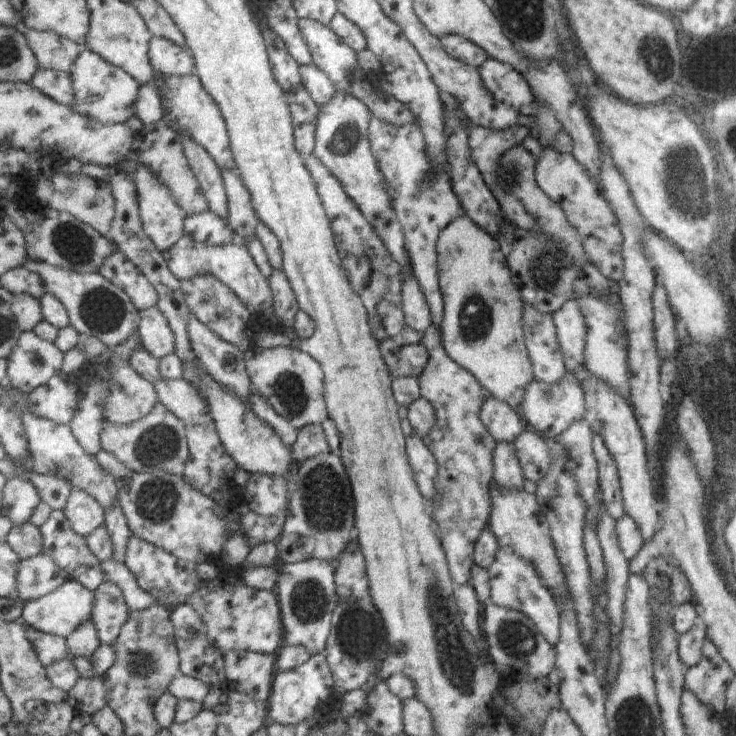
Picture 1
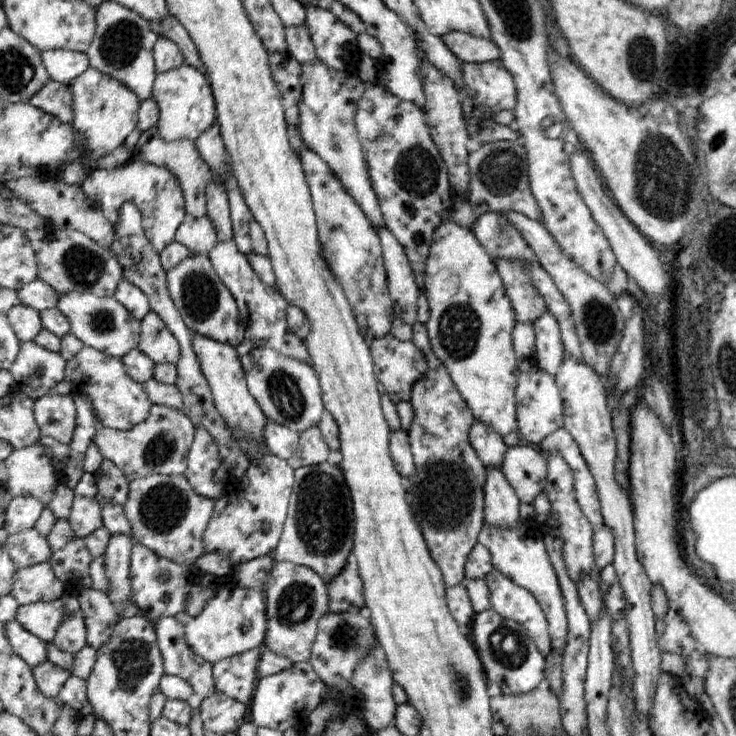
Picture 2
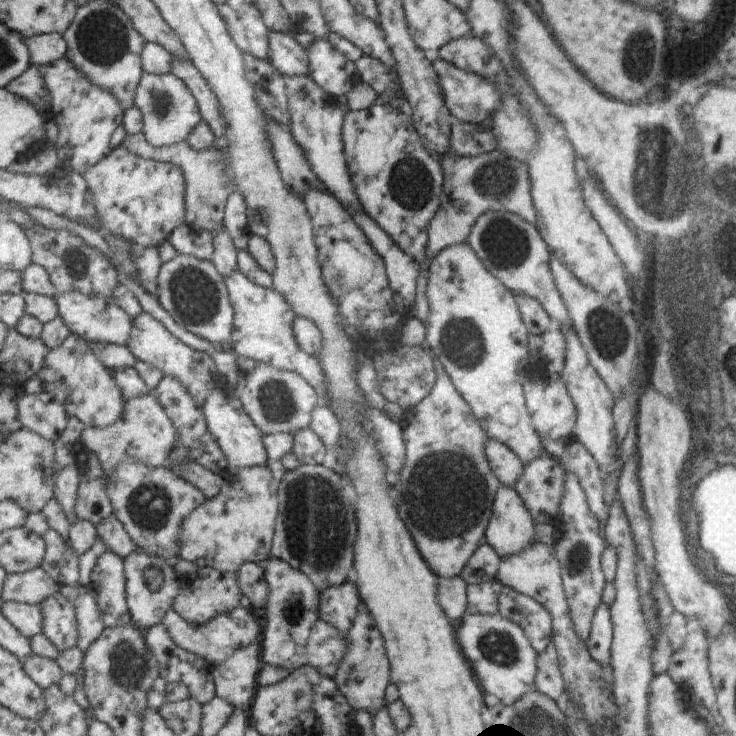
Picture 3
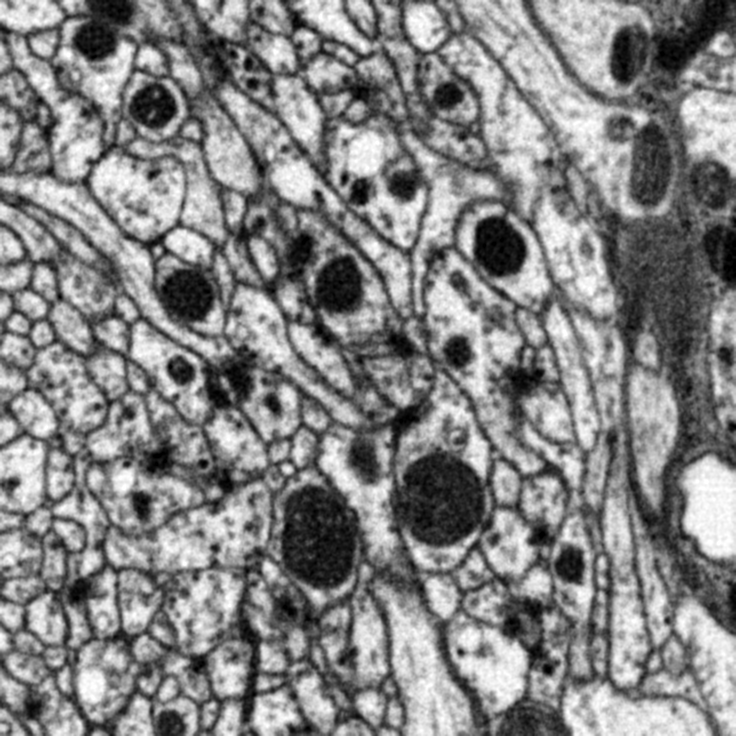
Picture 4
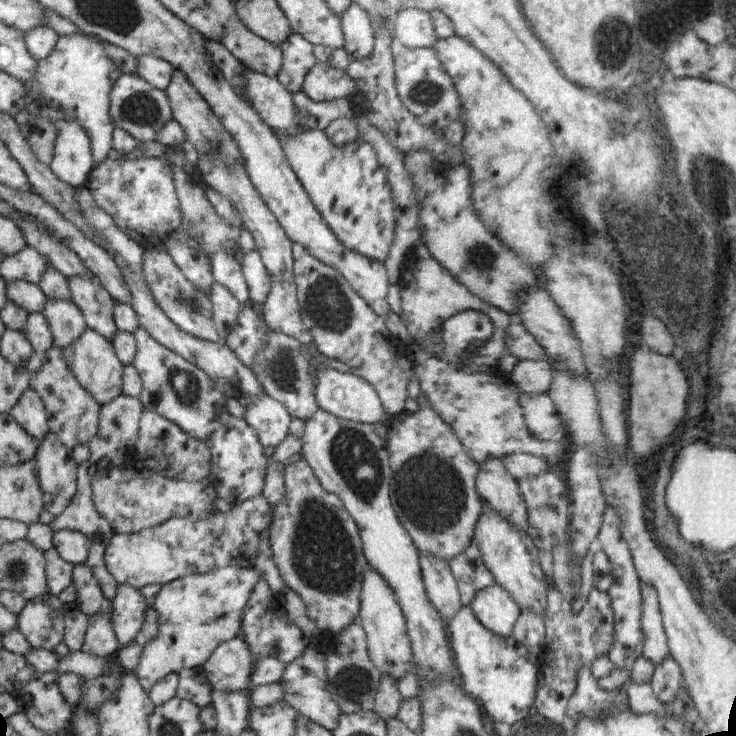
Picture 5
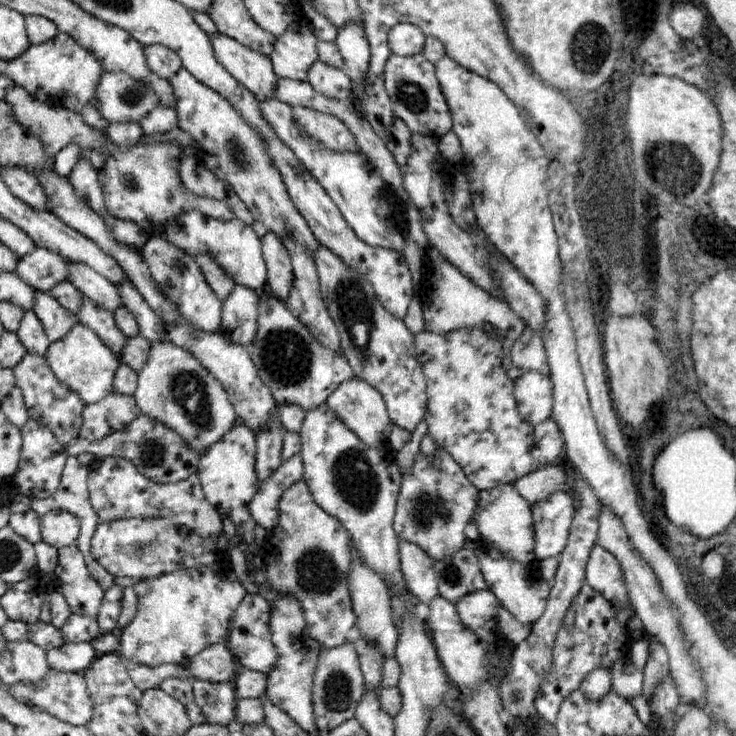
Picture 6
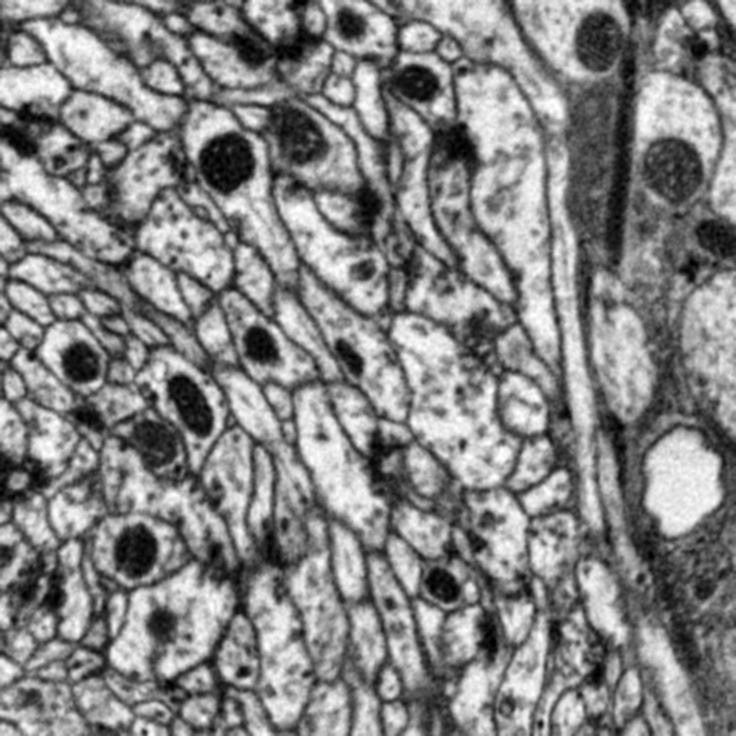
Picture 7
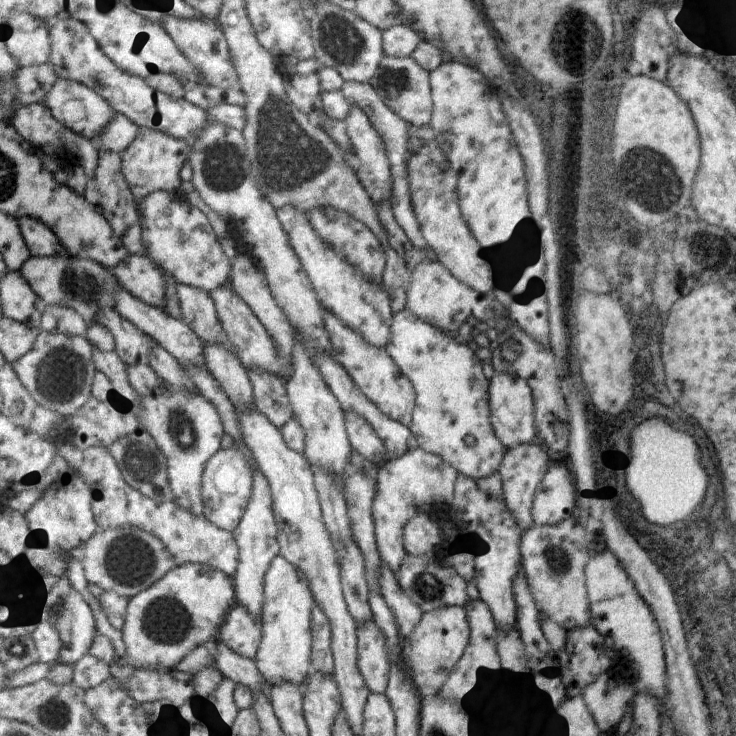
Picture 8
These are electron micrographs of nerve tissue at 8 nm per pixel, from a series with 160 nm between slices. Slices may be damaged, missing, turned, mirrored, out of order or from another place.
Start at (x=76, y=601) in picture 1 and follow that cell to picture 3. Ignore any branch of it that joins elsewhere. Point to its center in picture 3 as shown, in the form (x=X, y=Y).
(x=27, y=618)

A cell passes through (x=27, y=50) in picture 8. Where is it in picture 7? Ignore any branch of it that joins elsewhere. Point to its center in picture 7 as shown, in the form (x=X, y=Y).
(x=24, y=50)

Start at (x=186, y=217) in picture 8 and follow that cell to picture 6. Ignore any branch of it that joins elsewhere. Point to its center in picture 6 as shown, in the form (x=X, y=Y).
(x=238, y=247)

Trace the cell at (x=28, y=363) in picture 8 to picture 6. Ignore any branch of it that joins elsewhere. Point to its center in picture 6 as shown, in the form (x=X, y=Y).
(x=81, y=360)

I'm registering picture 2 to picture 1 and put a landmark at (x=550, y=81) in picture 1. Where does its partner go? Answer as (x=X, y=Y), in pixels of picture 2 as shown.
(x=549, y=79)

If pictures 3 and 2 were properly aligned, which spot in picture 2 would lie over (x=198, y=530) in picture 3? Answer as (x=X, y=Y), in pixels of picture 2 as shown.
(x=204, y=532)

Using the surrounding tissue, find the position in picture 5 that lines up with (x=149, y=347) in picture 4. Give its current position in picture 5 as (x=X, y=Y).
(x=153, y=351)

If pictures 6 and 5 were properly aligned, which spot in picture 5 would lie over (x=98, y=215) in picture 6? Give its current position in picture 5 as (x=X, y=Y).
(x=90, y=217)

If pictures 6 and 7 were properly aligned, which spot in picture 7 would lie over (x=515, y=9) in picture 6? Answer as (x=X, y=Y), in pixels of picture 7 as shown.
(x=538, y=0)

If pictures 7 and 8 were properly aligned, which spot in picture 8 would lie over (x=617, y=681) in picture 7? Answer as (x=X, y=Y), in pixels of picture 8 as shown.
(x=639, y=682)

